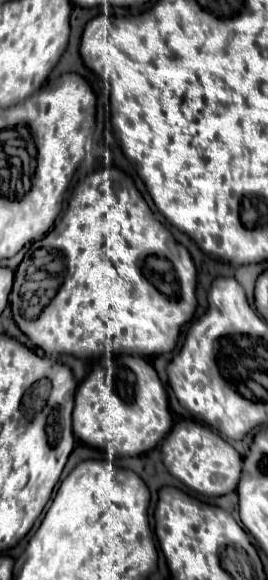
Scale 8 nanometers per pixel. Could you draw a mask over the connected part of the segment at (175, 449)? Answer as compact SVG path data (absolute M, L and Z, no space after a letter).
M178 419L172 427L172 431L164 437L160 443L160 453L166 469L184 481L190 489L208 495L208 497L218 497L226 495L236 489L238 479L240 479L240 467L242 467L242 457L240 453L218 433L214 433L210 427L192 421L192 419Z

